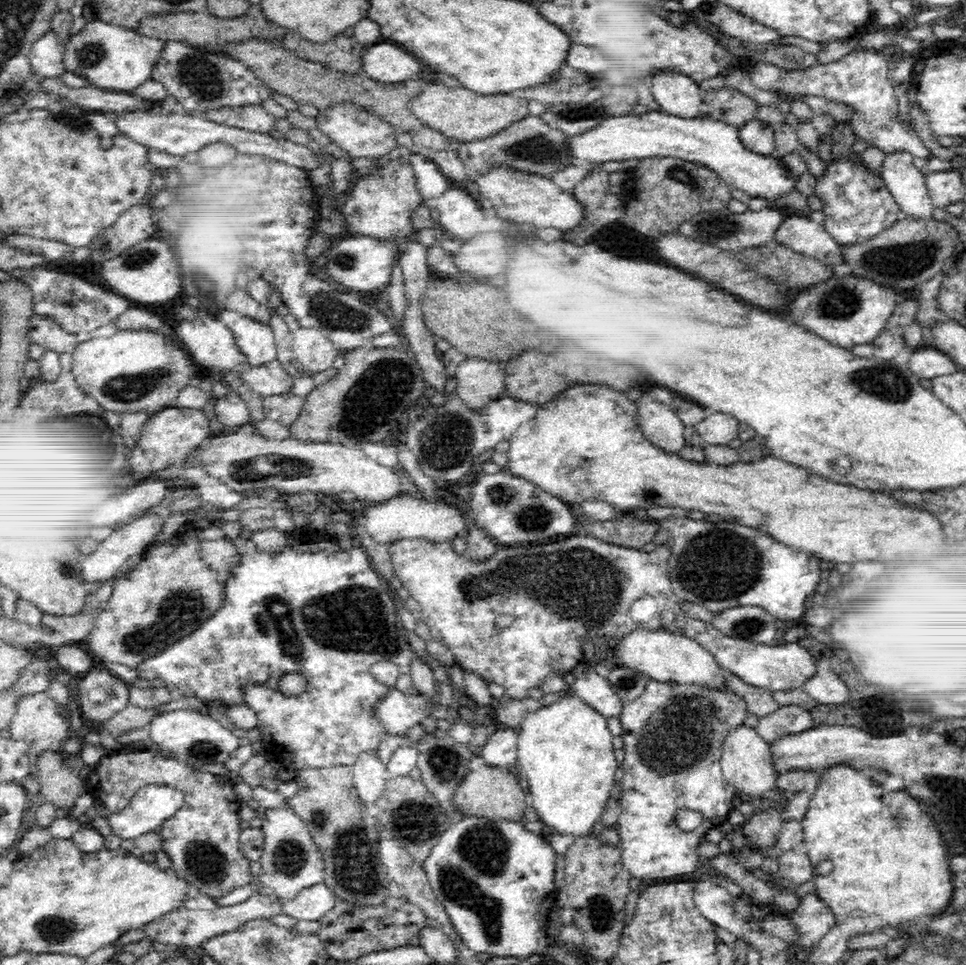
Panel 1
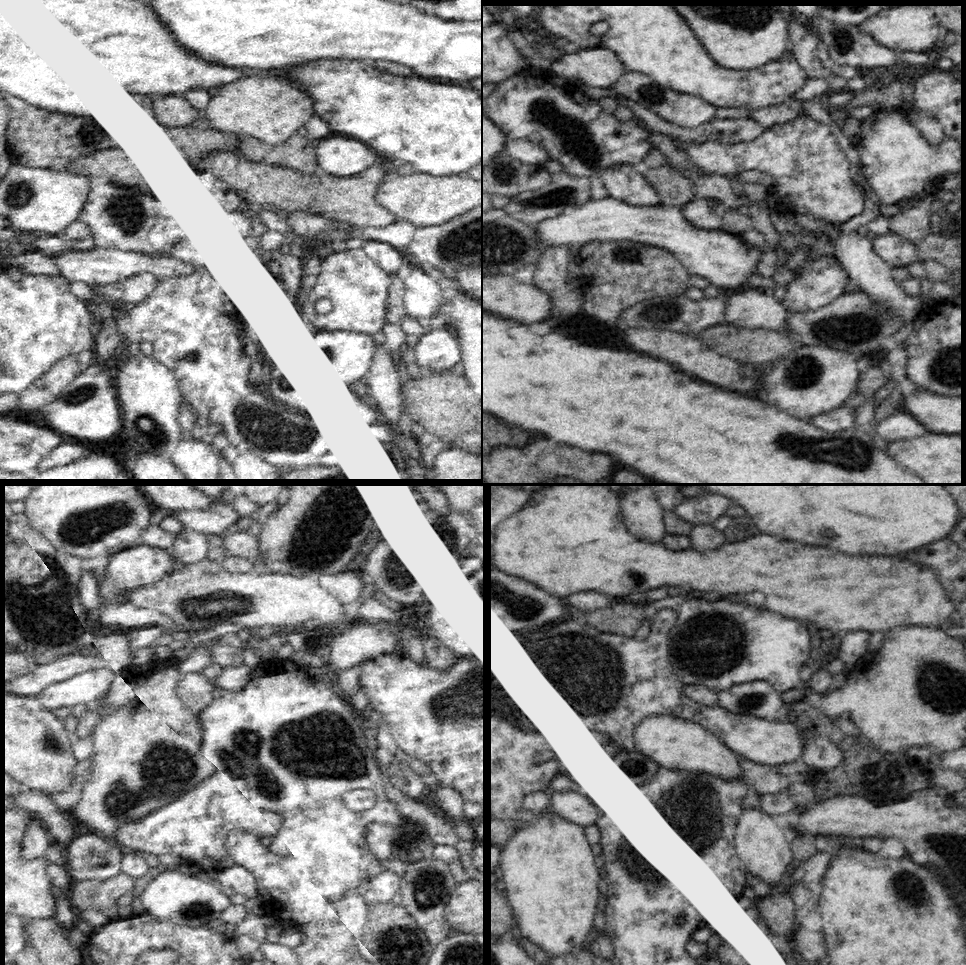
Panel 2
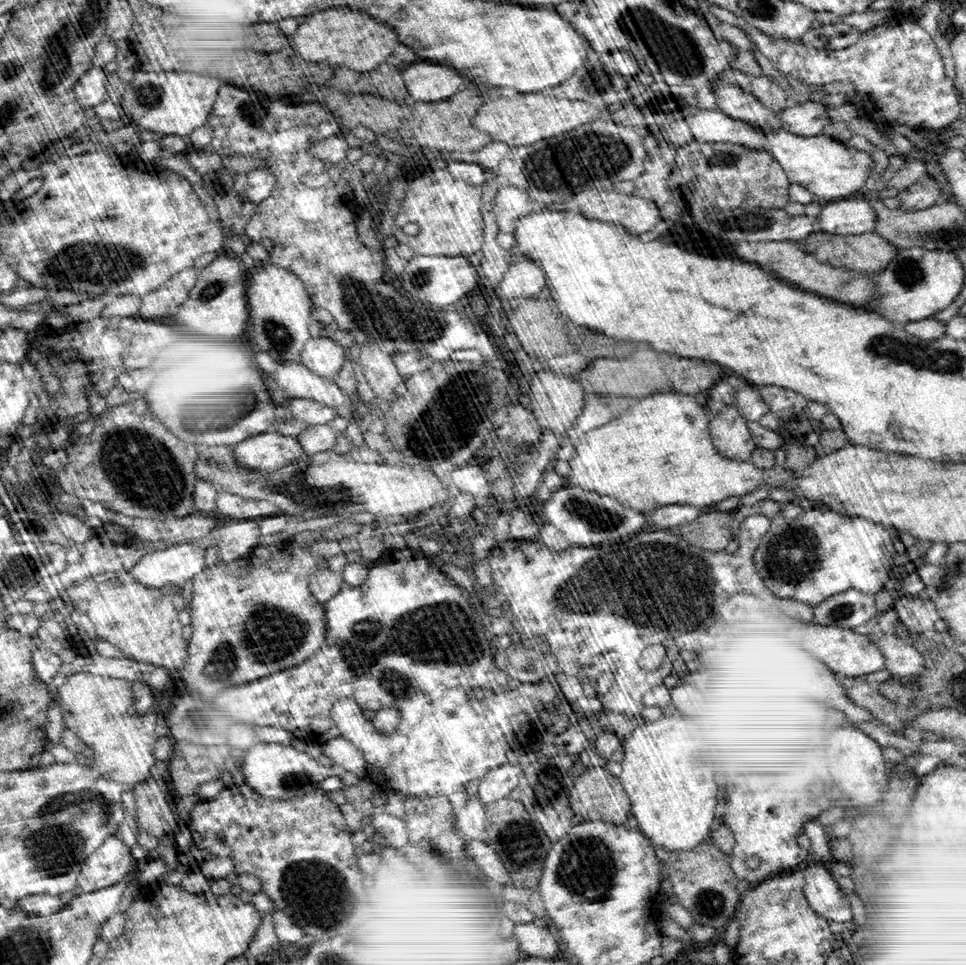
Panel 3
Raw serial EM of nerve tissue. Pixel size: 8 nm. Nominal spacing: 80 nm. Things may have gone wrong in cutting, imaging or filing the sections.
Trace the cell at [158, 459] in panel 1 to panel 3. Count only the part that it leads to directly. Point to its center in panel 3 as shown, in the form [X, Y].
[267, 453]

